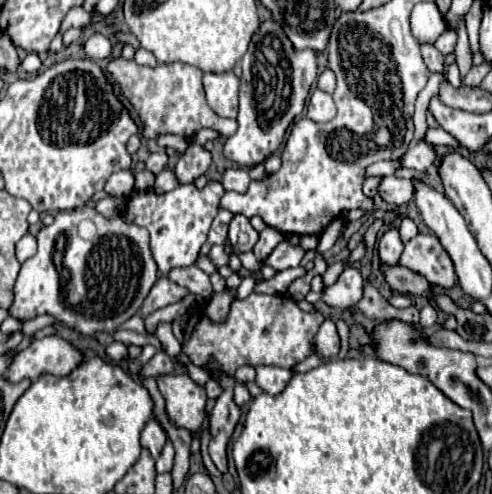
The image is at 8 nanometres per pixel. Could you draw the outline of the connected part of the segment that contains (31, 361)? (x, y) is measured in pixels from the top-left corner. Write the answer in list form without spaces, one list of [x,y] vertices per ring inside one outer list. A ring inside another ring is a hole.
[[[46,336],[42,340],[34,340],[26,350],[18,352],[8,370],[8,382],[20,382],[22,378],[36,380],[42,374],[52,376],[68,376],[82,360],[82,354],[70,346],[60,336]]]

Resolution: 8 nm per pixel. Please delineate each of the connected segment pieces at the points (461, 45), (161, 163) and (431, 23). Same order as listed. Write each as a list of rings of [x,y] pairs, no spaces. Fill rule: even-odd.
[[[460,20],[454,30],[458,34],[458,44],[456,44],[454,54],[456,54],[456,62],[460,66],[460,76],[464,78],[466,70],[470,70],[470,66],[472,66],[472,50],[470,50],[470,42],[468,42],[468,34],[466,34],[464,20]]]
[[[156,152],[156,154],[150,154],[150,158],[146,160],[146,168],[148,168],[152,174],[160,174],[160,170],[164,170],[166,162],[168,162],[166,152]]]
[[[418,2],[412,10],[410,26],[412,26],[414,38],[420,44],[432,44],[444,30],[448,30],[444,16],[440,14],[434,2]]]

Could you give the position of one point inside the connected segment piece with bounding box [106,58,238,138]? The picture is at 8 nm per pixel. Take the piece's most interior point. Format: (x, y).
(169, 99)

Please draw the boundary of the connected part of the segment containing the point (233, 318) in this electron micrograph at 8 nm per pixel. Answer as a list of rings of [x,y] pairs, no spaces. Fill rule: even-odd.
[[[252,292],[248,298],[234,298],[230,304],[230,312],[224,322],[212,322],[208,316],[200,316],[194,326],[190,340],[182,344],[182,352],[188,354],[194,366],[206,370],[206,366],[214,360],[216,370],[228,376],[234,376],[236,368],[248,366],[280,366],[294,368],[298,362],[312,354],[312,338],[316,330],[324,322],[324,316],[316,310],[312,314],[298,308],[298,304],[290,296],[270,296]]]

